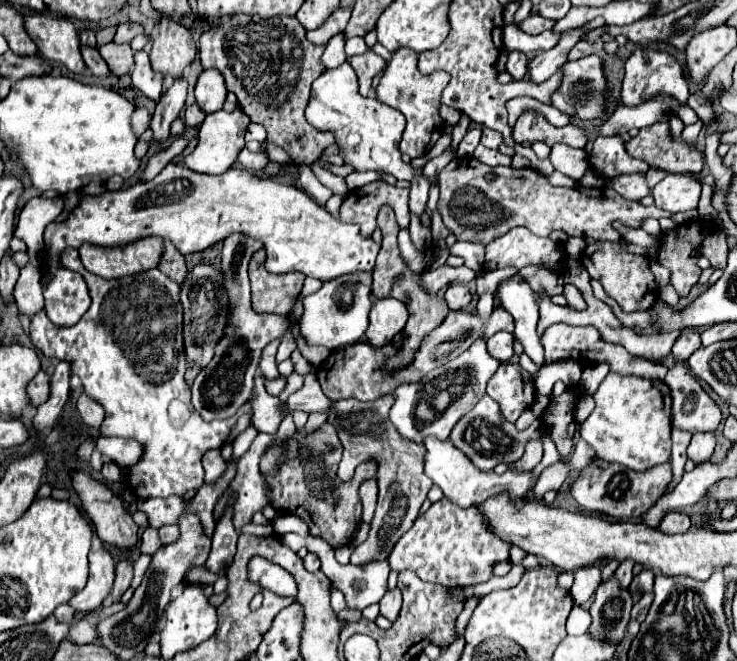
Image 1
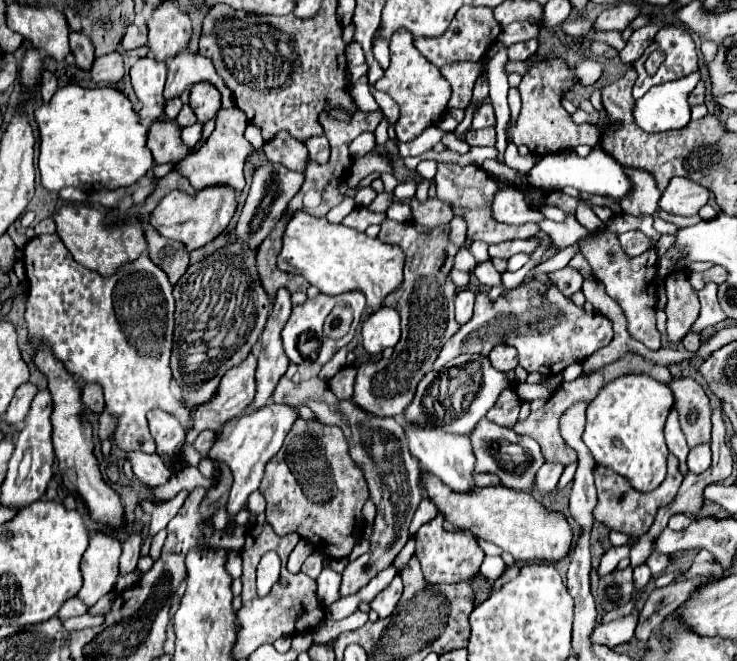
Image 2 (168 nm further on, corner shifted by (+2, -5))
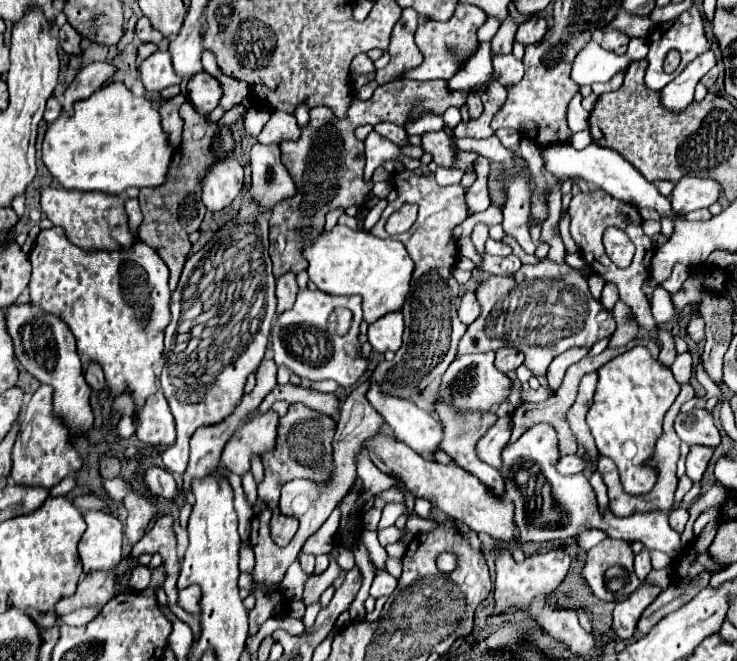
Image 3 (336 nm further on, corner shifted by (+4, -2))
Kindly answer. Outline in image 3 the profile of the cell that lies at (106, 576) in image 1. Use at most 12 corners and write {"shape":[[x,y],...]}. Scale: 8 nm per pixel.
{"shape":[[85,511],[79,541],[83,573],[115,569],[123,525],[107,511]]}

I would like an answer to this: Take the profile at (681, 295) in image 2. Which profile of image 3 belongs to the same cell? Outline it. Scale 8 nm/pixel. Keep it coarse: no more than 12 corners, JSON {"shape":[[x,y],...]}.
{"shape":[[685,351],[675,357],[671,371],[679,383],[691,377],[691,355]]}

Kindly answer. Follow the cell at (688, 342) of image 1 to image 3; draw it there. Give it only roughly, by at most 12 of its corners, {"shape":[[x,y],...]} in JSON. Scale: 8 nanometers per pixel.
{"shape":[[693,315],[687,335],[699,343],[705,337],[703,317]]}

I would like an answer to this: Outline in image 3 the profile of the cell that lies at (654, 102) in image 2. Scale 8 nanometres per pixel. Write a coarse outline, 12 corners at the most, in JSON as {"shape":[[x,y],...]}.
{"shape":[[711,51],[691,61],[659,91],[663,109],[681,113],[691,105],[699,79],[715,65]]}

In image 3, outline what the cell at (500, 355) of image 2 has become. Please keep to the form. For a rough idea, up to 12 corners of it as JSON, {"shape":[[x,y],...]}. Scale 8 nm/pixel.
{"shape":[[513,347],[495,351],[495,367],[503,373],[523,363],[523,353]]}

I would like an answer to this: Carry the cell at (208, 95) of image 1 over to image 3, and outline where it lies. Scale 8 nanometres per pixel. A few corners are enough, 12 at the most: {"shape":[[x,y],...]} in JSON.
{"shape":[[205,71],[189,79],[189,101],[201,115],[221,99],[219,81]]}

